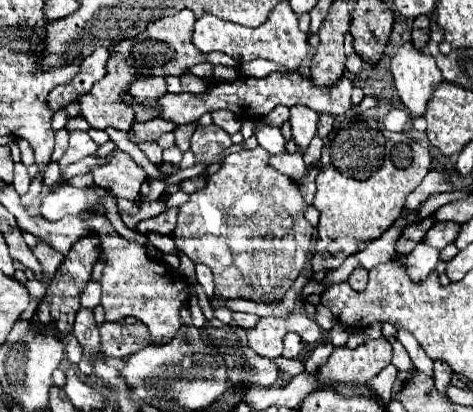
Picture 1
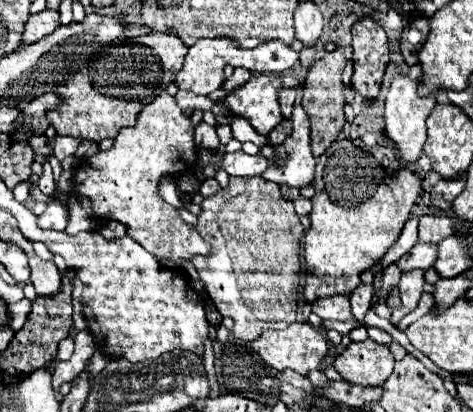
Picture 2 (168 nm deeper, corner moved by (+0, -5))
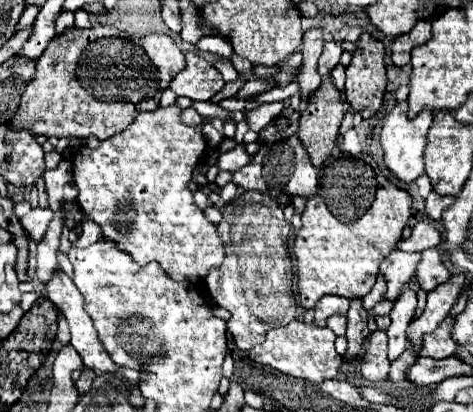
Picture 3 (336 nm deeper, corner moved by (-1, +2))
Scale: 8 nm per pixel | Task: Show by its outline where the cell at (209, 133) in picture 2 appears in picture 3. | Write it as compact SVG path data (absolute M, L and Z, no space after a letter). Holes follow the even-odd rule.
M188 107L188 109L184 109L182 121L184 121L186 125L190 125L190 127L198 127L198 125L202 125L202 115L200 115L194 107Z

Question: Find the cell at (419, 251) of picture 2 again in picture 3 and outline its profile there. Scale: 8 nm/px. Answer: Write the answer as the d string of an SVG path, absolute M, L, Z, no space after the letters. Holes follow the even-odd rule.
M394 249L394 251L382 261L380 273L382 273L384 279L388 281L386 299L394 301L394 297L398 297L398 293L404 289L404 285L414 277L420 259L422 259L422 253L420 253L420 251L408 253L408 251Z

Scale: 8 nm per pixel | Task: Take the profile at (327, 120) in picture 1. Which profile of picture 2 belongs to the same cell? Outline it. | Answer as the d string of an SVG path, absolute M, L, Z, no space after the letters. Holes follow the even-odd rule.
M337 48L331 54L325 54L321 60L317 60L307 72L307 82L303 86L301 106L311 122L311 150L313 150L315 158L325 154L325 150L337 140L337 136L345 124L345 116L343 116L343 106L345 106L343 90L345 90L345 86L341 82L343 66L345 66L343 48Z

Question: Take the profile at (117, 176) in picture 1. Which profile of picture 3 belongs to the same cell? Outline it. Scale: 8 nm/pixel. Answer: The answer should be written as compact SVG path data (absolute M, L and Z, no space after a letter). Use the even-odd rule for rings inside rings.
M178 105L158 107L154 111L142 111L138 117L122 131L102 141L96 149L86 145L78 147L74 159L74 181L78 185L78 205L82 211L96 221L106 239L118 241L128 253L146 265L148 261L158 261L160 267L176 281L196 283L212 267L222 265L224 249L218 239L216 227L204 217L204 213L194 205L192 191L188 183L193 171L207 148L202 127L182 125L182 109Z

